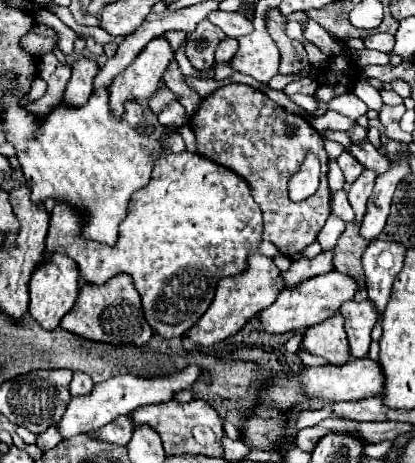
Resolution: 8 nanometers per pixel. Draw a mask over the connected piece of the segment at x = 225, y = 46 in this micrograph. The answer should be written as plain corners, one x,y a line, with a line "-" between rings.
230,37
222,39
218,49
216,49
216,61
226,61
228,63
230,57
234,57
236,49
238,49
238,41
236,39
230,39

